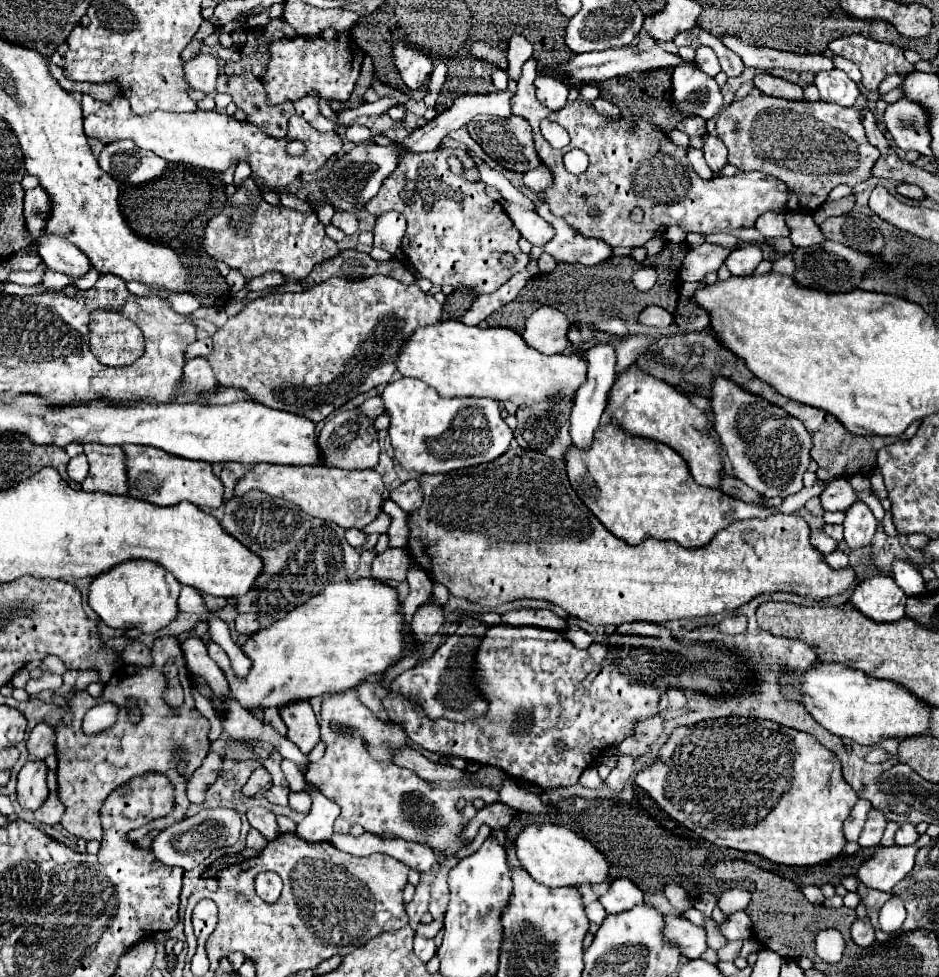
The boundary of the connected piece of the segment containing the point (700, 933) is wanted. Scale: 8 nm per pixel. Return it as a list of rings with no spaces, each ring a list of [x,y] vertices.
[[[664,915],[664,938],[680,948],[680,954],[688,960],[698,958],[706,950],[706,932],[702,926],[694,926],[679,916]]]

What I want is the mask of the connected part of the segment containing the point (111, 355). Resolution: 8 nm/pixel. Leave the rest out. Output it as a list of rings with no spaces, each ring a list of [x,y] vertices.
[[[118,312],[90,314],[90,350],[104,366],[130,366],[144,354],[142,330]]]

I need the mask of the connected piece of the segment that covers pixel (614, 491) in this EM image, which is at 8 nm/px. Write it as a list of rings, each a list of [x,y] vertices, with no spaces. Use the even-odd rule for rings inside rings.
[[[616,422],[600,426],[594,432],[594,440],[588,450],[580,450],[572,444],[566,450],[564,460],[568,480],[580,500],[614,536],[632,546],[646,538],[656,538],[674,540],[686,548],[700,548],[708,544],[718,530],[736,520],[794,514],[810,498],[820,496],[828,484],[824,480],[816,480],[810,488],[802,488],[798,494],[786,498],[781,506],[763,509],[726,496],[722,490],[696,484],[686,462],[670,446],[650,438],[634,438]]]

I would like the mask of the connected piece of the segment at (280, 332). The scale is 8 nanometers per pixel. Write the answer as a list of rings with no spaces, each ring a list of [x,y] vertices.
[[[386,276],[352,282],[330,278],[300,294],[270,294],[246,304],[238,316],[228,318],[228,322],[214,334],[214,350],[206,360],[220,386],[240,388],[258,404],[286,410],[310,418],[312,422],[322,422],[330,412],[358,394],[388,384],[402,342],[406,342],[418,326],[438,324],[440,314],[442,304],[438,304],[434,296],[424,294],[416,282],[406,286]]]

